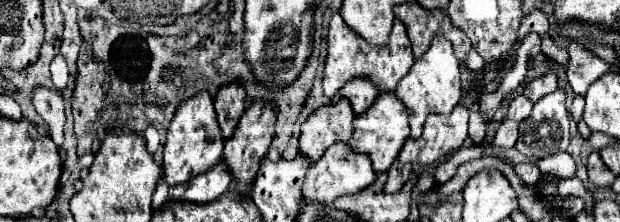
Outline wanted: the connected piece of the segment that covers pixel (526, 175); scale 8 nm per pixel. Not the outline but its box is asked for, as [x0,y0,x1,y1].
[515,162,541,184]

